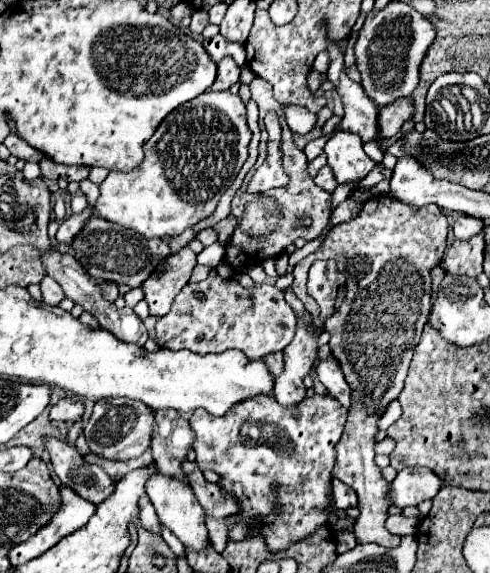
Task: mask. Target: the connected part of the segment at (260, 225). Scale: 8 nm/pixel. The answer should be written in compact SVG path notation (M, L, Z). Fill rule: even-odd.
M254 77L250 83L250 93L252 99L258 103L260 109L260 131L262 131L262 141L260 141L260 155L258 155L256 165L250 169L245 176L242 187L238 189L238 193L232 199L232 215L236 215L236 229L230 237L230 241L226 243L226 255L224 255L224 263L236 269L248 269L254 265L264 263L270 257L278 257L284 253L284 249L288 245L292 245L298 237L310 241L316 235L320 235L320 231L326 227L328 217L330 217L330 195L320 189L314 179L308 175L308 159L306 155L294 145L292 141L292 131L284 121L284 113L278 105L278 101L274 101L272 97L272 89L266 85L266 81L262 81L260 77ZM268 111L276 111L280 115L280 125L282 125L282 141L280 141L280 149L282 149L282 167L286 175L290 177L286 187L280 187L280 199L290 199L290 205L280 205L278 199L266 195L266 193L258 193L258 195L250 195L246 193L246 187L255 171L266 161L266 153L268 153L268 131L266 131L264 123L264 115ZM310 217L314 227L304 227L302 221Z

